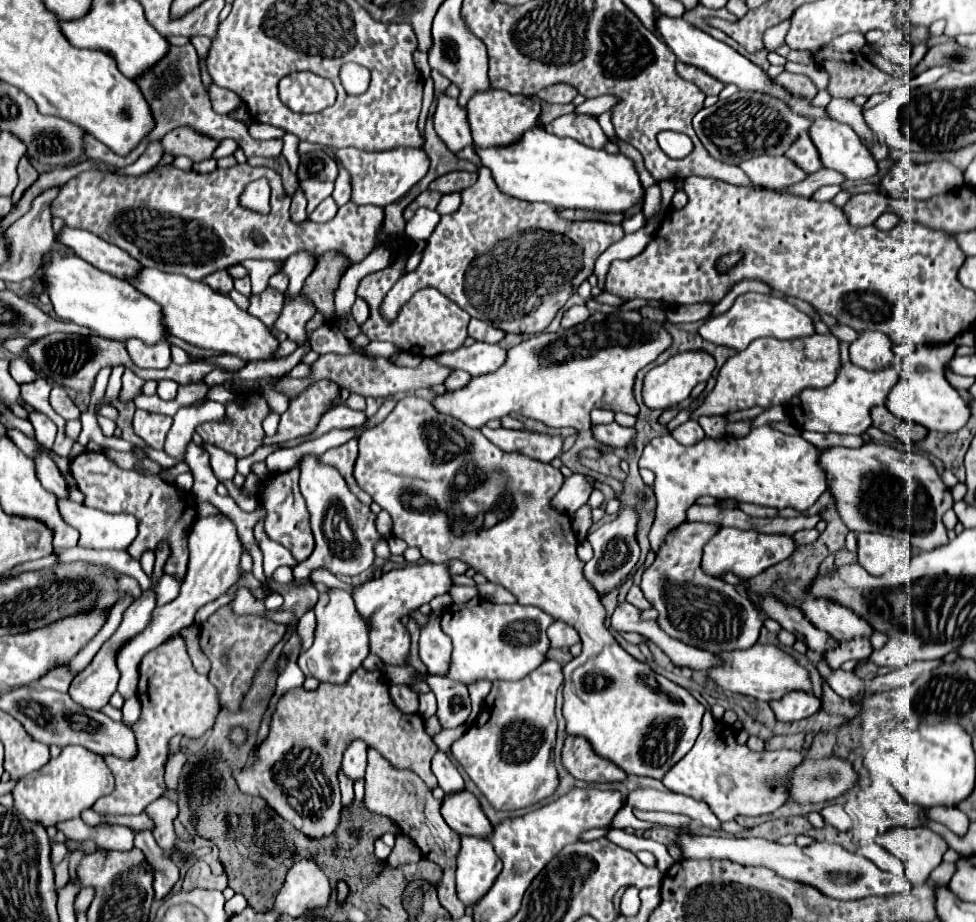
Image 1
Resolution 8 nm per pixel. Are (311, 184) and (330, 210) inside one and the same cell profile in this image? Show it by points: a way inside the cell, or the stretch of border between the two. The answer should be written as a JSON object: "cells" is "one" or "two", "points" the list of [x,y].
{"cells":"two","points":[[308,214],[312,213],[312,211],[314,211],[314,209],[316,209],[316,207],[324,199],[327,199],[329,196],[331,196]]}

